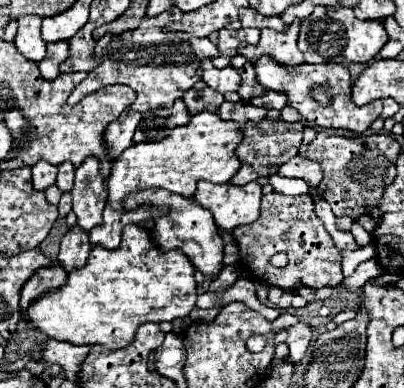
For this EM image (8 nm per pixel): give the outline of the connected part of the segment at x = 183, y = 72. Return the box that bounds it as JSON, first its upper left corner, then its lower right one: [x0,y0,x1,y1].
[69,19,217,159]

